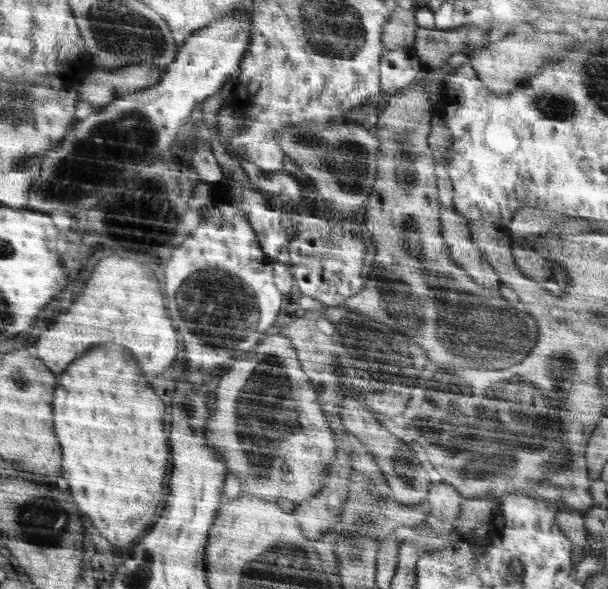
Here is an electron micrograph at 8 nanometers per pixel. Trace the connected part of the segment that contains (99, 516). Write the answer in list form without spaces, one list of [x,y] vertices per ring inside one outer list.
[[[120,344],[96,346],[92,354],[80,358],[60,378],[60,390],[56,390],[56,430],[60,430],[60,442],[64,442],[64,474],[70,478],[82,512],[94,520],[96,528],[104,532],[114,548],[138,538],[152,524],[162,502],[164,474],[170,458],[162,422],[164,414],[164,402],[144,380],[132,352]]]

